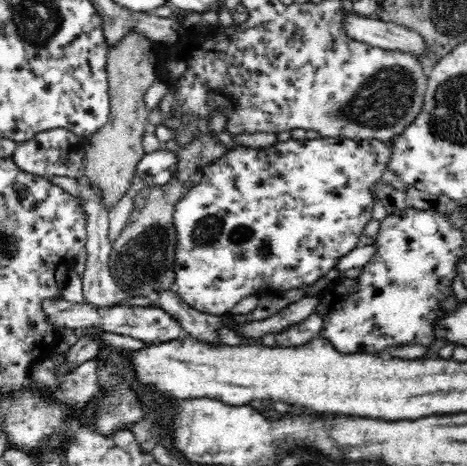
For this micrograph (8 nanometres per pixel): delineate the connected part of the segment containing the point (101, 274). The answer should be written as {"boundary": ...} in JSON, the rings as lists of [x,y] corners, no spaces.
{"boundary":[[[52,176],[49,177],[54,185],[66,190],[77,198],[77,201],[83,206],[85,212],[86,228],[87,228],[87,261],[85,262],[85,271],[83,272],[83,296],[85,302],[93,304],[96,308],[110,308],[114,304],[119,304],[120,301],[135,297],[130,289],[122,288],[116,284],[113,274],[109,267],[109,256],[111,253],[112,244],[108,238],[108,212],[110,208],[106,207],[100,201],[98,191],[88,185],[84,180],[78,181],[76,178],[68,178],[68,176]]]}

